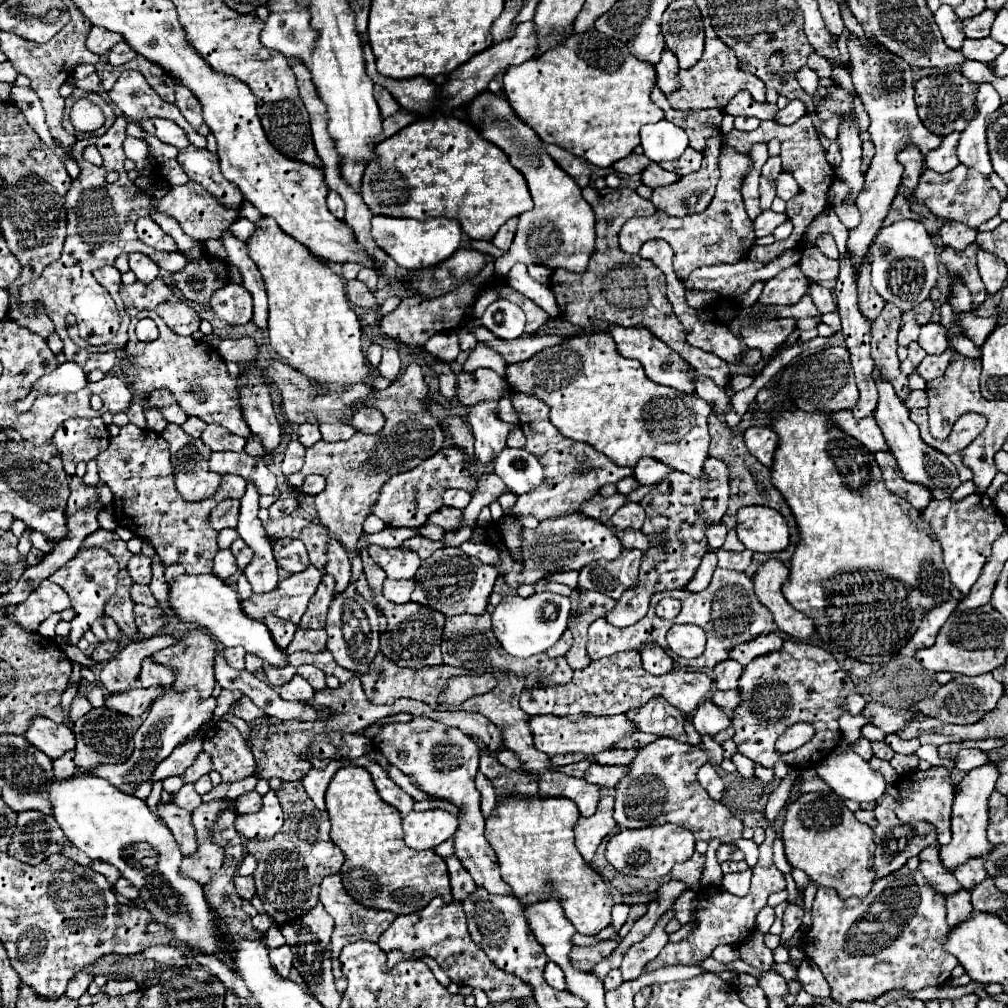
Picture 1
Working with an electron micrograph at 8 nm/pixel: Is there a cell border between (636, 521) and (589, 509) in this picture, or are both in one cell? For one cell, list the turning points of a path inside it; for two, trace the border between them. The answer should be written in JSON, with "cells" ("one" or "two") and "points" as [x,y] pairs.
{"cells":"two","points":[[609,525],[610,518],[612,518],[614,512],[616,512],[618,508],[621,508],[621,505],[626,504],[627,501]]}

